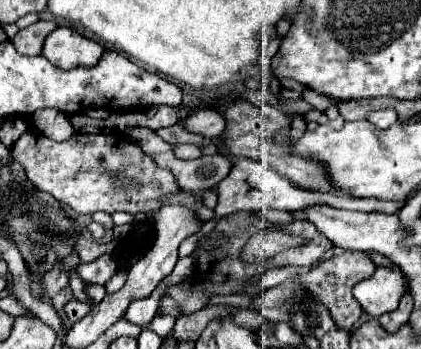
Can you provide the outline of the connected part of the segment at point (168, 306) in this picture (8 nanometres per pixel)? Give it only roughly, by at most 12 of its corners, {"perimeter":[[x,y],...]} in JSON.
{"perimeter":[[164,294],[157,315],[182,316],[175,301]]}

